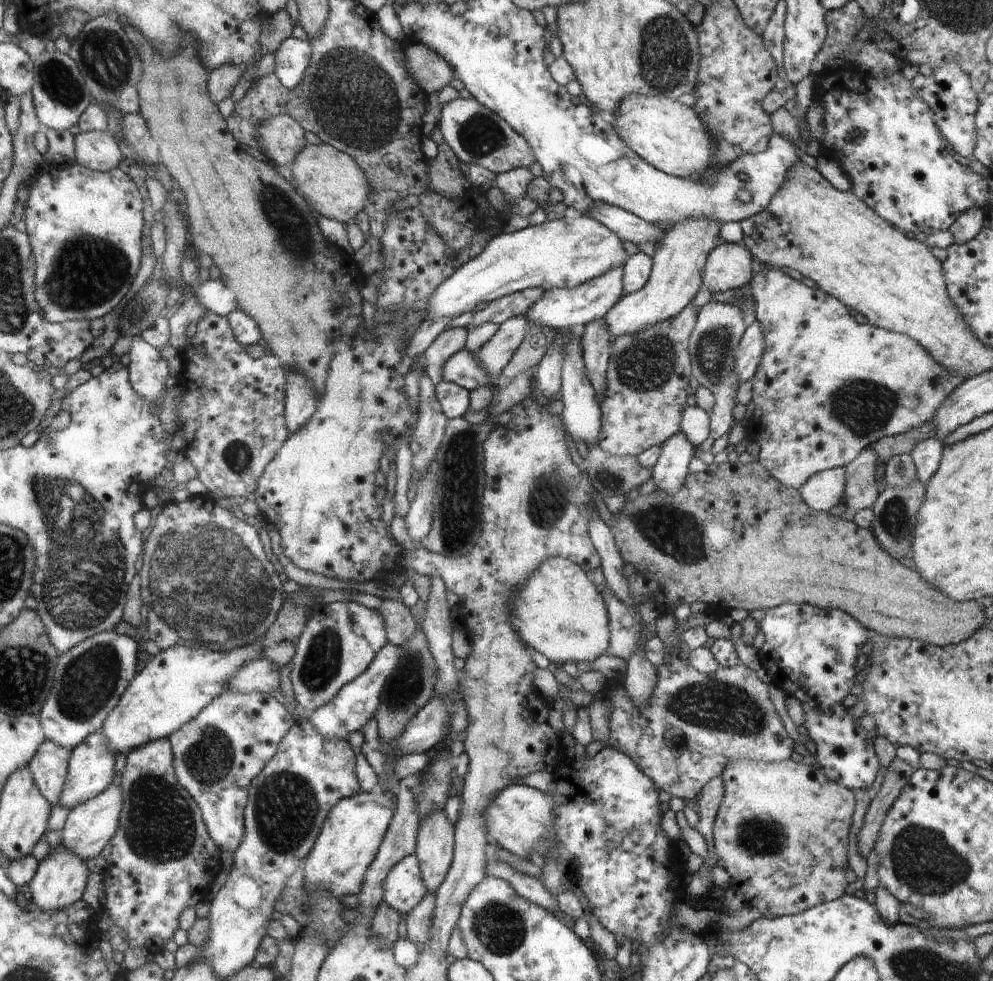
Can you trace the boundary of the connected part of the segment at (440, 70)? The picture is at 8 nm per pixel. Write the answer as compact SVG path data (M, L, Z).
M418 41L412 42L406 49L406 53L406 70L428 95L441 91L454 79L449 62L428 45Z

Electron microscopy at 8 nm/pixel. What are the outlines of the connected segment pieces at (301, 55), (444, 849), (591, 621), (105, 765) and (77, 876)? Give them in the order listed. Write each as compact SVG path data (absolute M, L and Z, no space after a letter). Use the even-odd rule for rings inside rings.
M288 36L282 41L280 48L274 53L273 70L282 88L292 89L300 84L310 64L311 52L308 41L294 36Z
M443 810L431 813L419 826L415 856L427 893L438 891L450 869L454 832L454 825L445 818Z
M562 556L546 559L540 572L532 572L527 584L516 592L512 602L512 622L521 640L530 648L544 655L552 666L563 666L568 662L593 662L602 655L607 655L610 647L609 619L603 597L596 586L588 579L587 571L580 565Z
M101 732L87 739L79 748L74 749L71 772L60 803L74 809L103 795L113 786L112 782L116 776L116 757L117 755L111 750L111 745L108 745L107 737L104 737Z
M64 844L51 852L48 858L42 860L38 875L34 878L31 886L31 900L43 910L43 912L59 912L82 900L86 894L90 870L83 864L82 858L72 853Z

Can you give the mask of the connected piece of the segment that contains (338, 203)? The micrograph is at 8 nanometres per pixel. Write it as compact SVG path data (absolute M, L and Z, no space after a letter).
M327 143L307 144L288 171L300 195L307 197L316 213L348 225L371 199L371 185L359 162Z

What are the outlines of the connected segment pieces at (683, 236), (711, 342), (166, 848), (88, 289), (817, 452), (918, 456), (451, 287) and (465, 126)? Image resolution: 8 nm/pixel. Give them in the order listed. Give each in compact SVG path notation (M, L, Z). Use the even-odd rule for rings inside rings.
M686 219L684 223L676 223L674 228L665 232L665 238L658 243L656 254L653 257L653 266L648 282L641 290L634 293L624 294L622 299L603 317L605 326L610 332L611 344L624 334L638 334L646 328L656 324L664 323L666 320L675 319L685 307L688 307L695 298L697 292L702 288L703 272L708 256L716 248L716 240L720 237L719 229L722 225L718 221L701 219Z
M710 301L701 308L699 321L691 337L692 372L695 373L700 385L712 392L715 400L712 412L709 414L709 434L715 441L722 443L736 423L733 409L738 404L736 392L738 392L740 380L736 378L736 372L734 372L734 364L736 364L734 352L746 330L743 316L744 314L736 305Z
M161 739L146 744L144 747L138 748L130 753L127 762L127 767L123 774L123 781L121 788L126 797L126 806L123 809L122 822L119 827L119 832L116 832L115 838L111 841L113 845L113 852L108 858L108 868L106 869L105 884L107 888L106 903L103 905L103 910L110 914L115 925L124 929L128 935L130 948L138 949L148 946L148 942L152 940L153 943L164 949L170 940L178 934L178 930L182 929L181 919L184 912L189 907L196 907L200 904L200 900L204 898L204 890L214 882L214 880L223 872L222 853L223 850L215 842L208 829L207 822L203 818L203 810L196 803L192 794L183 786L183 782L179 780L175 768L175 750L172 742L169 739Z
M78 162L68 165L47 164L42 166L39 171L38 180L33 180L33 186L30 194L30 200L27 208L27 232L31 235L35 256L38 264L37 271L37 288L38 301L44 310L47 320L52 323L63 323L80 320L96 320L96 318L106 317L109 313L122 304L128 297L130 290L133 288L137 275L141 270L144 255L144 232L145 232L145 199L138 184L128 172L124 172L122 168L116 168L112 171L94 171L86 166L80 165Z
M767 268L757 273L750 283L755 303L756 322L762 325L766 336L766 350L762 356L759 370L752 380L752 417L745 427L745 436L749 441L759 444L760 452L757 460L776 480L790 488L803 487L803 484L819 471L845 467L850 464L862 450L869 448L872 443L878 442L886 436L899 435L930 422L936 416L940 406L955 392L956 388L966 380L964 376L956 376L948 368L944 368L926 348L912 340L910 336L894 331L883 330L875 325L858 324L850 316L848 307L835 297L830 297L822 289L816 288L806 281L793 280L789 275L780 270Z
M929 438L918 442L910 452L910 458L916 466L917 478L924 486L938 472L944 450L946 449L943 447L942 441L938 438Z
M569 214L561 220L545 221L537 226L529 225L523 230L511 234L500 233L492 237L486 248L472 258L450 278L435 289L427 304L428 319L459 317L471 312L481 302L494 301L513 293L540 288L544 292L552 289L572 289L590 280L603 276L606 272L619 268L627 261L628 255L621 240L606 225L601 224L590 215Z
M456 98L444 105L438 127L458 160L481 165L495 174L535 163L534 152L526 138L512 129L498 113L492 112L475 98Z

